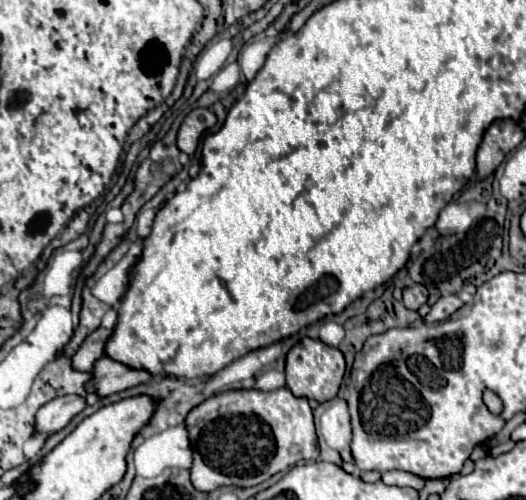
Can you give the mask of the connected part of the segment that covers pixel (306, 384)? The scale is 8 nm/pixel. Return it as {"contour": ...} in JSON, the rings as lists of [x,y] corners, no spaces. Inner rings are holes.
{"contour":[[[304,338],[286,356],[286,386],[292,390],[294,396],[312,398],[318,404],[322,404],[336,396],[344,370],[346,370],[346,362],[338,348],[326,346],[320,340]]]}

